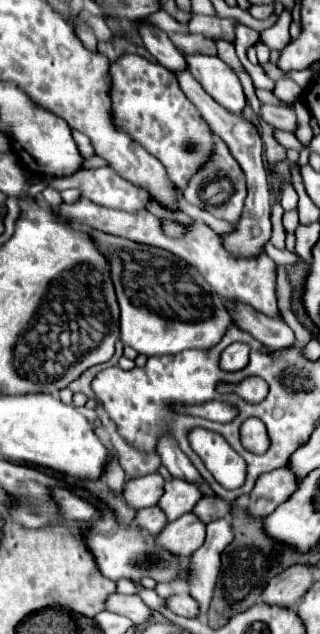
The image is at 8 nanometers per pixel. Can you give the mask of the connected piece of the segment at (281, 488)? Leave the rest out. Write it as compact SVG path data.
M291 465L263 473L249 495L249 515L267 517L277 505L281 505L295 493L297 485L299 481L291 471Z

